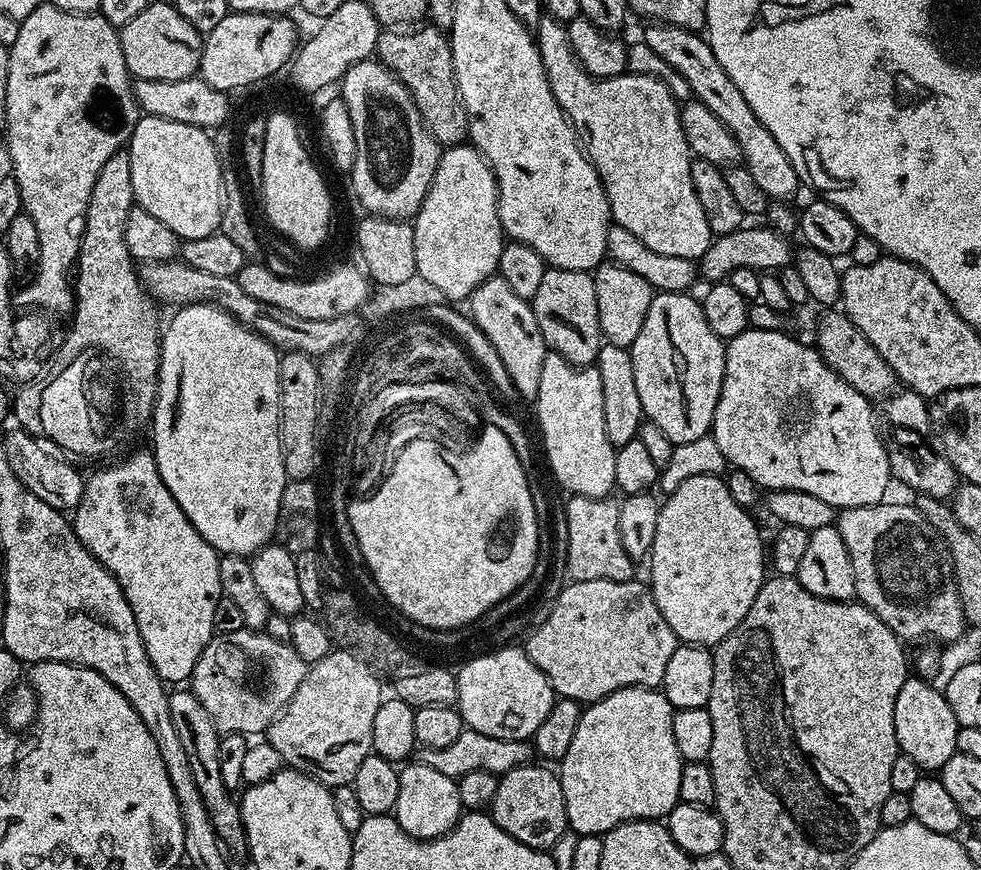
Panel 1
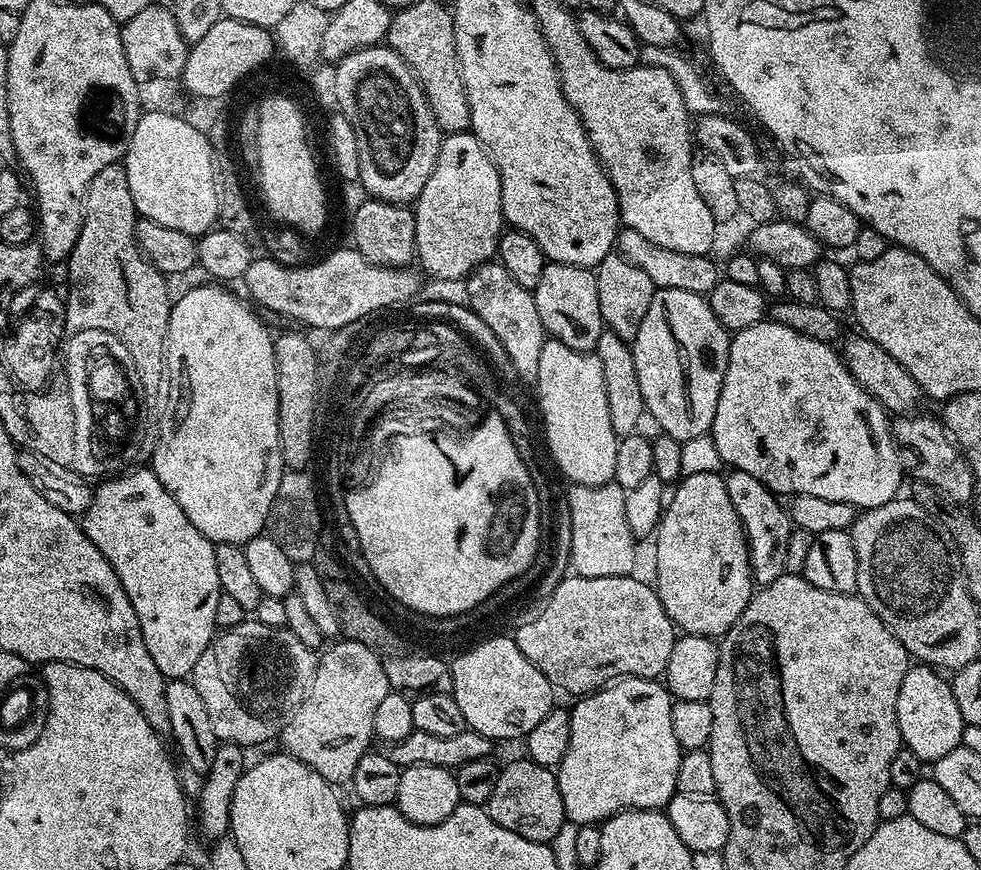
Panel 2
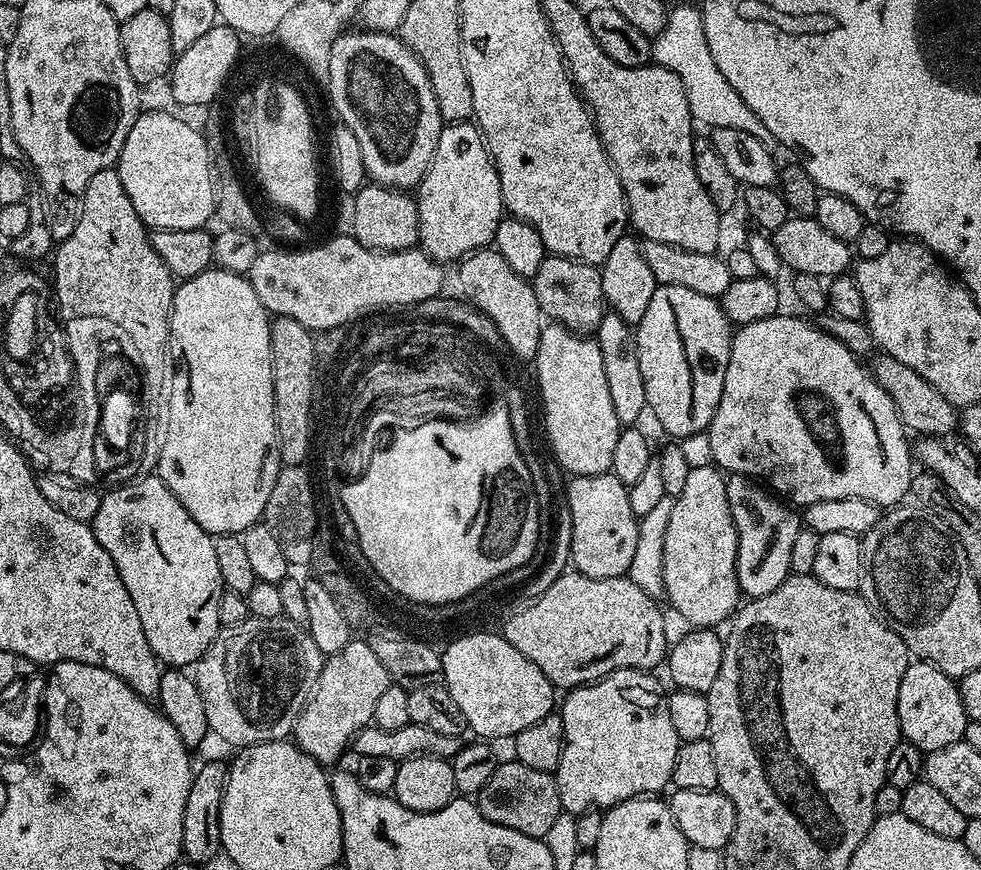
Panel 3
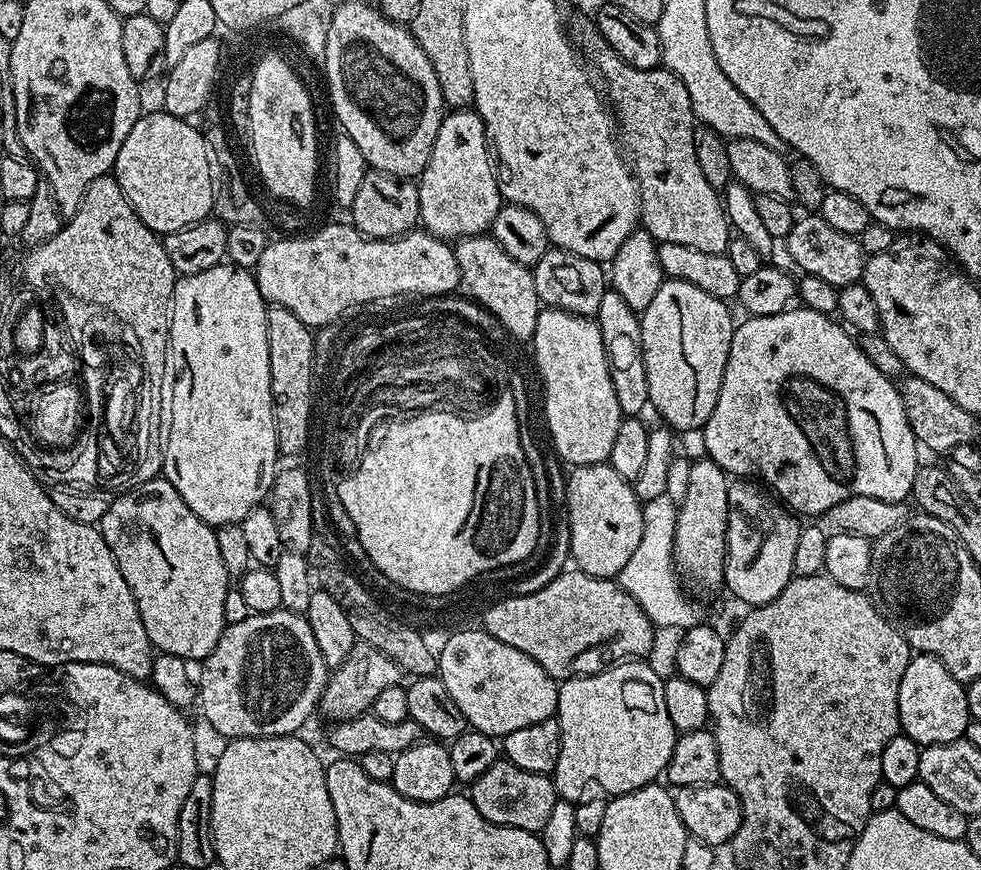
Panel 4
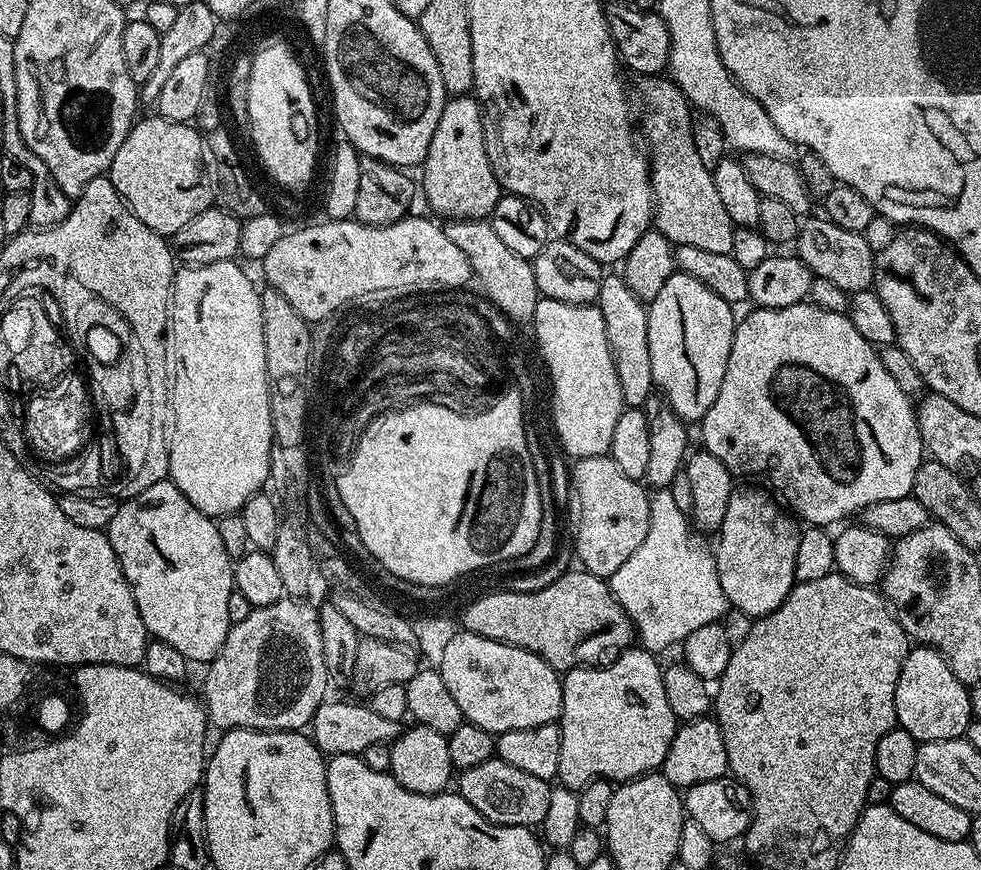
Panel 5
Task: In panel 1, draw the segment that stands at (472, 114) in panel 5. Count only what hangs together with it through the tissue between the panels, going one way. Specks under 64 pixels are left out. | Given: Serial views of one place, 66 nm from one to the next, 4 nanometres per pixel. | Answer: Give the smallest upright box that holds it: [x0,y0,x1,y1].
[414,143,506,298]

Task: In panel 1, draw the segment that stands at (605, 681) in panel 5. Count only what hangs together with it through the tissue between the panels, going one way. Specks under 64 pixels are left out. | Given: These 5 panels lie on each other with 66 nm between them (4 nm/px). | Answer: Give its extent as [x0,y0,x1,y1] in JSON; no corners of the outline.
[558,688,685,836]

